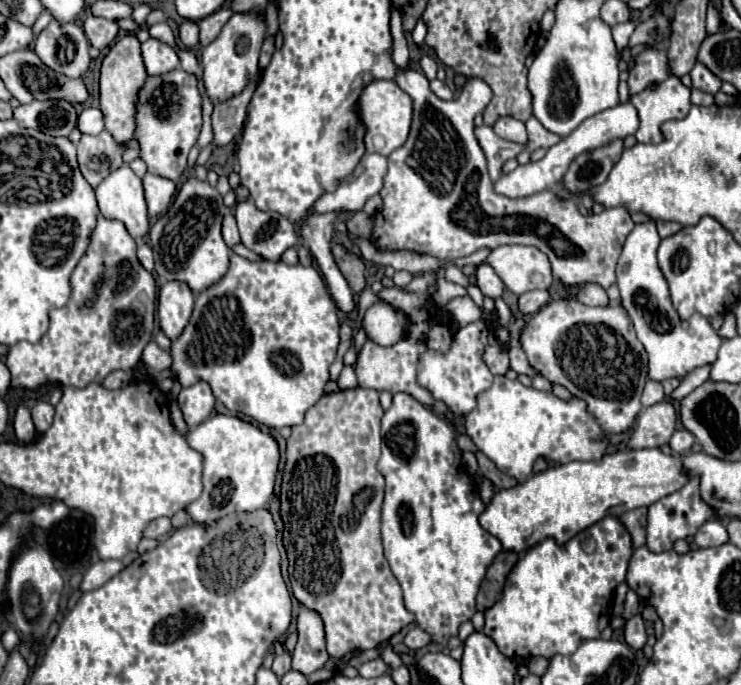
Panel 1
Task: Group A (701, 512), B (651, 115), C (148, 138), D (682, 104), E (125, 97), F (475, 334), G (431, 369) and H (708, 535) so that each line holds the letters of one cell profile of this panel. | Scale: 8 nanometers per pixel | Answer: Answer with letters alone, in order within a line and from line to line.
A
B D
C
E
F G
H

